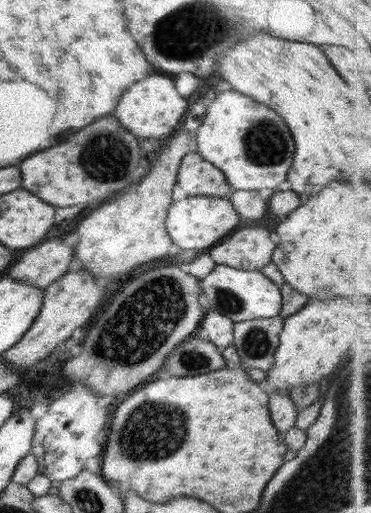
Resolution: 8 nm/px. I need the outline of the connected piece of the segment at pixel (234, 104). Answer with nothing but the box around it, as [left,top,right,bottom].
[197,91,295,190]

